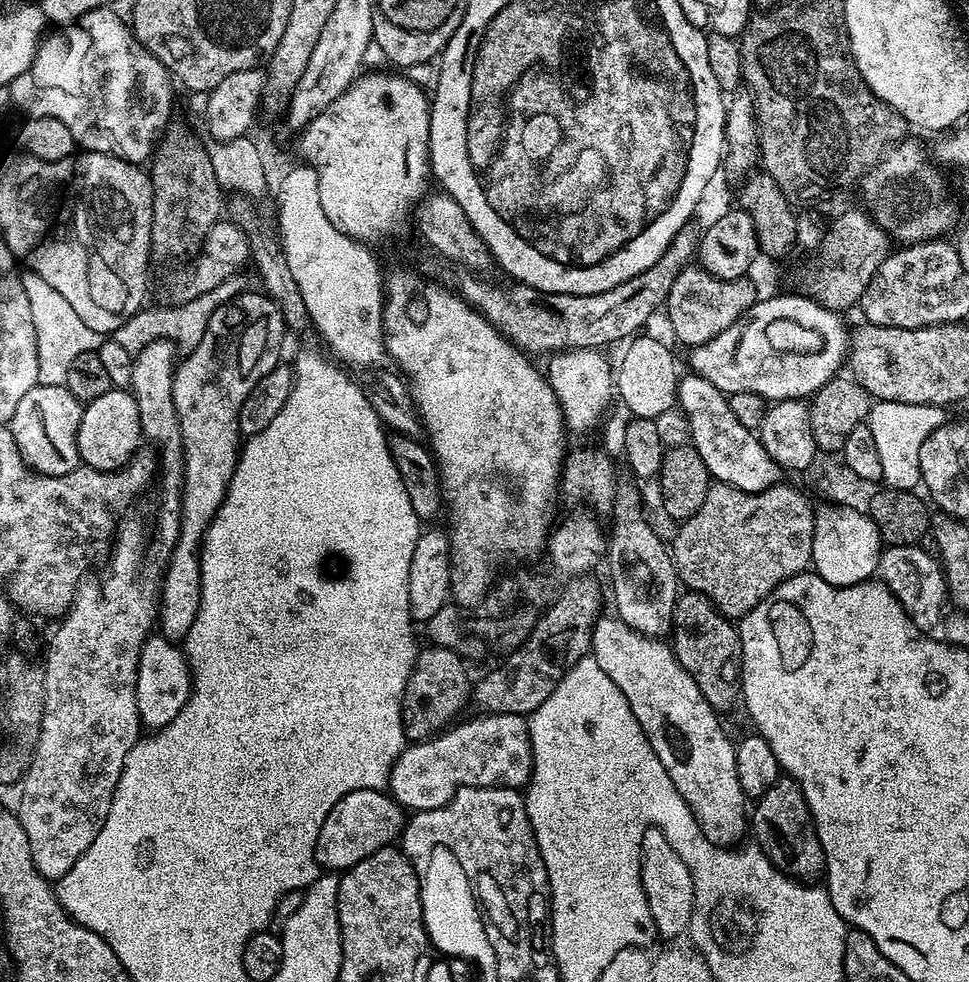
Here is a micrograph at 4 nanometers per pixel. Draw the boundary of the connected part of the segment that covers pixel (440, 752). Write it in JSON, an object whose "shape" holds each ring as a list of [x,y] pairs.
{"shape":[[[509,712],[480,715],[484,716],[405,747],[388,775],[390,795],[401,808],[413,813],[441,808],[454,799],[459,788],[520,790],[527,785],[532,779],[532,739],[527,719]]]}

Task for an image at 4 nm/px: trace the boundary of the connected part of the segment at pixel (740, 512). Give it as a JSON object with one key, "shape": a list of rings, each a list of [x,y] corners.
{"shape":[[[713,483],[702,506],[679,525],[676,541],[670,544],[672,561],[679,583],[685,589],[700,592],[712,600],[717,611],[729,618],[739,618],[753,609],[790,577],[807,571],[812,560],[815,509],[798,490],[779,484],[762,492],[747,493],[732,485]]]}

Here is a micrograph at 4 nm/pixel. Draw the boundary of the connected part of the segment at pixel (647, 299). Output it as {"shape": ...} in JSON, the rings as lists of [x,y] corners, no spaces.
{"shape":[[[695,223],[682,226],[682,230],[673,232],[670,246],[666,246],[666,254],[656,259],[650,270],[642,270],[642,274],[610,290],[602,290],[602,294],[575,296],[538,292],[530,286],[515,282],[495,284],[492,280],[483,280],[486,279],[483,275],[465,270],[460,272],[461,276],[454,283],[454,288],[471,308],[481,312],[502,336],[525,354],[557,354],[577,348],[604,350],[607,344],[635,337],[643,329],[640,327],[659,308],[661,311],[665,307],[670,286],[674,286],[674,278],[678,278],[678,274],[682,274],[682,270],[693,263],[701,235],[701,229],[696,229]]]}

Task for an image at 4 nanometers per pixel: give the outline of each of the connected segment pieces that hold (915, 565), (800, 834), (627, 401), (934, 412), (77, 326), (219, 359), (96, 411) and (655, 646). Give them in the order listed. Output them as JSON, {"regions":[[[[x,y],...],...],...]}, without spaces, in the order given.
{"regions":[[[[921,545],[885,547],[881,551],[876,574],[880,582],[898,598],[911,621],[923,632],[931,633],[941,625],[946,612],[944,602],[946,604],[948,600],[947,580],[939,561],[923,548]]],[[[787,774],[781,775],[755,804],[756,809],[750,812],[750,832],[756,835],[754,843],[778,870],[801,882],[815,881],[815,876],[824,872],[824,851],[816,833],[816,823],[812,821],[812,811],[798,782]]],[[[637,335],[627,341],[628,349],[614,368],[614,392],[633,417],[659,419],[677,403],[676,356],[656,336]]],[[[876,400],[868,413],[867,426],[874,434],[874,446],[878,446],[878,462],[882,462],[882,474],[888,482],[920,480],[920,451],[922,442],[930,433],[946,423],[945,409],[938,404],[907,404]]],[[[28,270],[22,275],[22,286],[26,290],[26,298],[30,298],[30,314],[34,318],[34,334],[38,342],[38,378],[41,384],[63,384],[66,374],[70,374],[70,366],[78,354],[95,352],[102,341],[101,333],[90,330],[82,318],[78,318],[74,306],[50,286],[37,272]]],[[[245,290],[230,302],[214,310],[202,342],[194,346],[177,365],[174,380],[174,404],[178,410],[182,442],[184,443],[184,486],[180,489],[180,533],[176,544],[167,553],[166,569],[162,574],[162,595],[158,613],[158,628],[168,639],[183,641],[198,618],[202,598],[202,578],[200,577],[200,546],[204,535],[228,493],[236,463],[240,461],[242,437],[238,418],[243,403],[260,379],[270,374],[281,363],[280,343],[284,340],[286,329],[280,308],[263,291]]],[[[113,387],[102,398],[84,404],[82,422],[78,426],[78,454],[87,467],[103,472],[116,472],[131,460],[141,447],[140,411],[131,391]]],[[[604,614],[592,631],[590,654],[630,702],[634,718],[658,754],[658,762],[666,766],[674,790],[690,806],[702,834],[716,844],[735,845],[746,832],[746,797],[738,782],[736,744],[724,733],[721,717],[706,702],[698,683],[681,666],[673,645],[632,629],[616,614]]]]}

